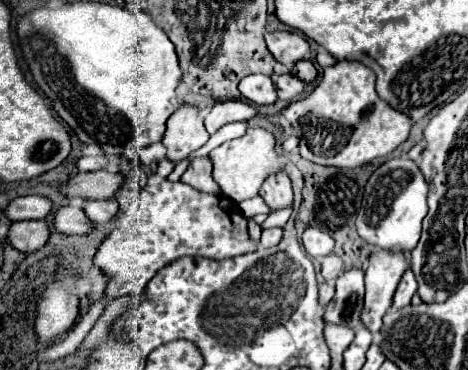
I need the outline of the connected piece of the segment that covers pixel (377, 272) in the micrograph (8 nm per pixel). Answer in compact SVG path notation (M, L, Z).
M377 252L369 258L365 270L365 304L359 316L361 326L377 334L383 326L383 316L391 308L393 292L407 268L403 252Z

